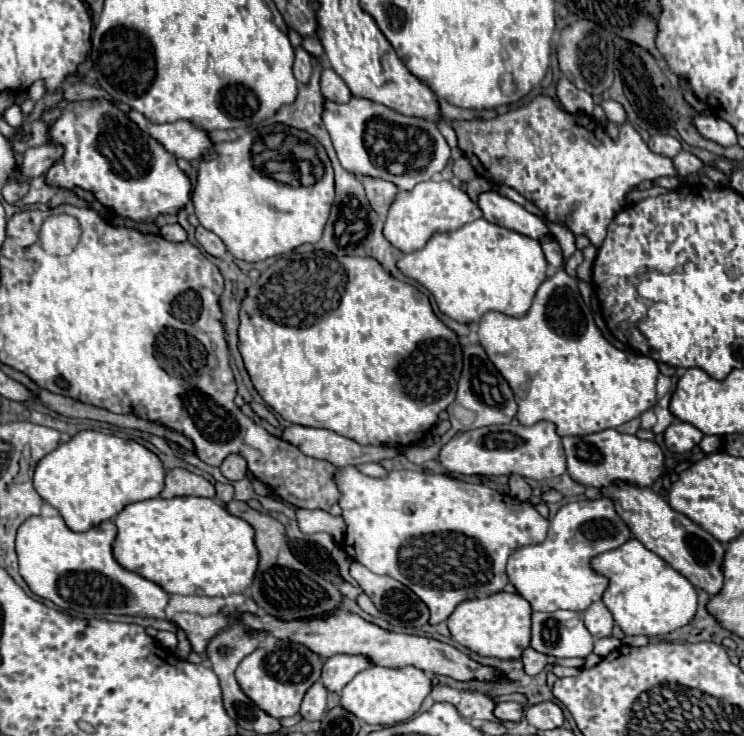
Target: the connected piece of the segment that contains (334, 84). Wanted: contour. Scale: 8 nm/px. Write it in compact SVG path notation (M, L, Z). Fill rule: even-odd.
M330 67L322 69L320 89L322 89L322 95L326 99L332 99L336 103L346 103L350 99L350 89L346 87L346 83Z

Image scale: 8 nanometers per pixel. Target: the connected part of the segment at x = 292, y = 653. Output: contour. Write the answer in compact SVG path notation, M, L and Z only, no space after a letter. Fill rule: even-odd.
M266 637L256 651L246 655L238 669L236 669L236 679L240 689L268 715L282 719L282 717L292 717L298 713L300 703L304 693L312 683L320 679L322 673L322 659L312 653L308 647L294 643L294 641L280 641Z

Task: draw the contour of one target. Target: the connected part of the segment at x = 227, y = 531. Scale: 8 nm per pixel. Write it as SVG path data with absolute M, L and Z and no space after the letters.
M180 497L180 499L146 499L130 503L116 517L118 529L112 553L114 559L128 571L156 583L170 595L206 595L228 597L232 593L246 591L254 579L258 567L258 551L254 545L254 529L240 517L234 517L226 507L214 499L204 497Z

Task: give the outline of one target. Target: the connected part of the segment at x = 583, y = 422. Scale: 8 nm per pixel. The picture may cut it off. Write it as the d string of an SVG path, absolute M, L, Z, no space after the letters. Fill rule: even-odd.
M564 269L548 277L534 297L532 307L524 317L508 317L498 311L488 311L478 329L478 339L494 367L512 387L518 403L520 425L534 425L538 421L550 421L556 425L556 433L564 435L590 435L610 427L618 427L656 403L656 379L658 365L654 359L638 357L628 351L612 347L598 327L594 325L590 309L584 305L578 283Z

